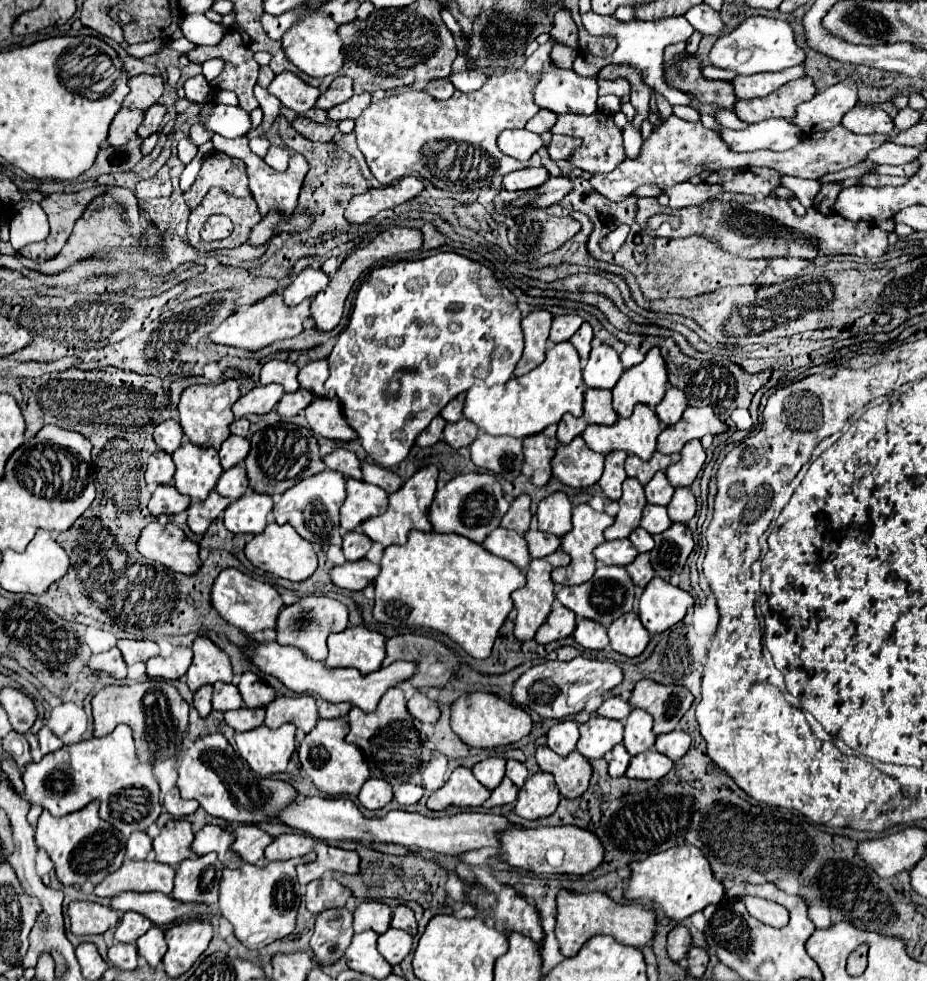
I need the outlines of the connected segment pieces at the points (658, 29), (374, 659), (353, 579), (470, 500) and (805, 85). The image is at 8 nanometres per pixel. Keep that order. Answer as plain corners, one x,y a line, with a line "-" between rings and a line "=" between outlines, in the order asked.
585,12
581,14
581,20
583,20
583,26
589,34
593,36
615,36
619,46
617,50
611,54
611,58
593,58
593,56
579,56
575,58
573,62
573,70
577,74
583,74
583,76
597,76
597,72
607,66
607,64
629,64
633,66
643,82
657,90
659,94
663,94
671,106
675,104
685,104
689,106
691,104
691,96
677,90
677,88
671,88
665,78
663,78
663,53
667,44
675,44
678,42
687,42
687,38
693,34
693,26
687,22
685,16
669,16
669,18
663,18
663,20
657,20
657,22
639,22
639,20
631,20
631,22
623,22
623,20
617,20
615,16
599,16
597,12
=
363,626
331,634
327,646
329,668
357,668
365,674
379,670
385,658
385,636
=
367,558
345,562
329,570
333,584
345,590
363,590
367,584
371,584
377,578
377,574
379,574
379,566
369,562
=
471,472
455,476
435,494
429,508
429,520
435,532
455,532
473,542
483,542
485,536
501,524
501,518
507,512
507,508
509,502
505,500
499,478
491,472
=
803,76
799,80
787,82
783,88
775,90
771,96
759,100
737,100
735,114
753,124
767,118
795,118
795,108
801,102
807,102
815,96
815,84
811,76

